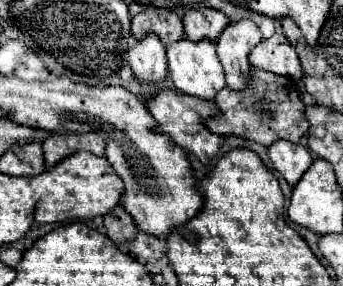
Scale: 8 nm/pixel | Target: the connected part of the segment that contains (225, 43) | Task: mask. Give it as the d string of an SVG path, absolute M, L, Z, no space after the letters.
M241 18L225 26L221 36L217 38L217 56L225 68L227 84L233 90L245 88L247 72L249 72L249 52L251 48L261 42L261 30L251 18Z

